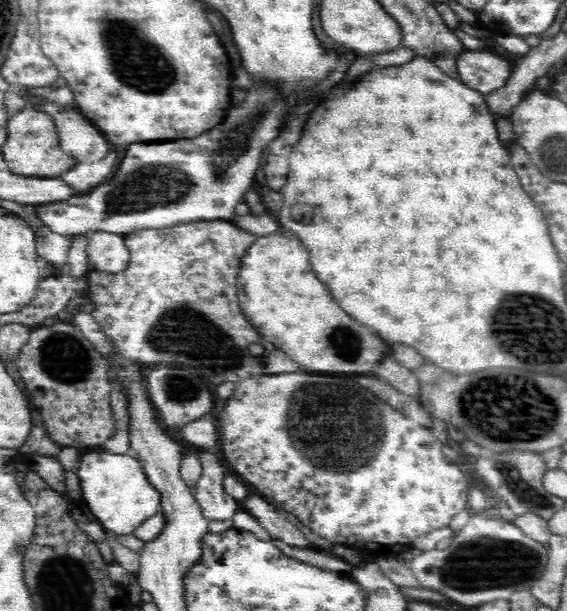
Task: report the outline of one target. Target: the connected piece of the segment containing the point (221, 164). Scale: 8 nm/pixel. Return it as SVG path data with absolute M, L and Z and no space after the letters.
M252 75L248 84L246 96L244 100L238 102L238 106L232 106L232 110L228 112L226 120L221 122L216 128L212 128L212 132L208 132L208 136L198 136L194 140L180 140L180 142L172 142L172 144L132 144L126 154L122 154L122 160L119 164L119 169L115 172L114 176L108 180L108 182L103 185L97 186L91 191L80 197L70 198L70 200L58 201L58 202L38 202L37 204L32 204L34 206L34 211L42 223L49 226L52 230L56 232L61 232L62 234L76 234L80 233L97 233L97 232L107 232L113 235L134 235L138 234L140 231L157 231L166 227L174 227L182 223L194 223L198 220L226 220L230 218L233 214L234 208L238 206L241 202L245 200L244 194L248 192L251 186L254 186L256 176L256 170L260 168L260 160L266 157L268 146L273 141L280 136L283 131L285 124L287 122L286 116L288 112L292 112L292 104L288 102L288 97L290 94L294 95L296 104L298 101L298 96L292 91L292 89L286 89L286 85L283 84L283 80L272 79L272 77Z

